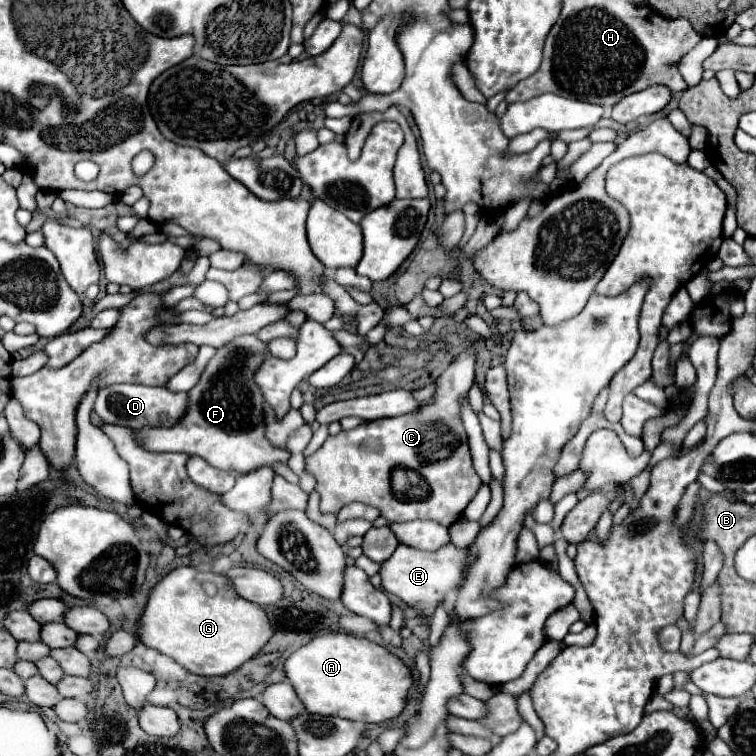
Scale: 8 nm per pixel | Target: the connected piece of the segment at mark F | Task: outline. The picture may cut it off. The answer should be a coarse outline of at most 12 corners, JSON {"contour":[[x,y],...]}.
{"contour":[[266,343],[220,347],[190,407],[168,429],[144,427],[150,451],[198,455],[236,473],[286,463],[266,441],[252,379]]}

